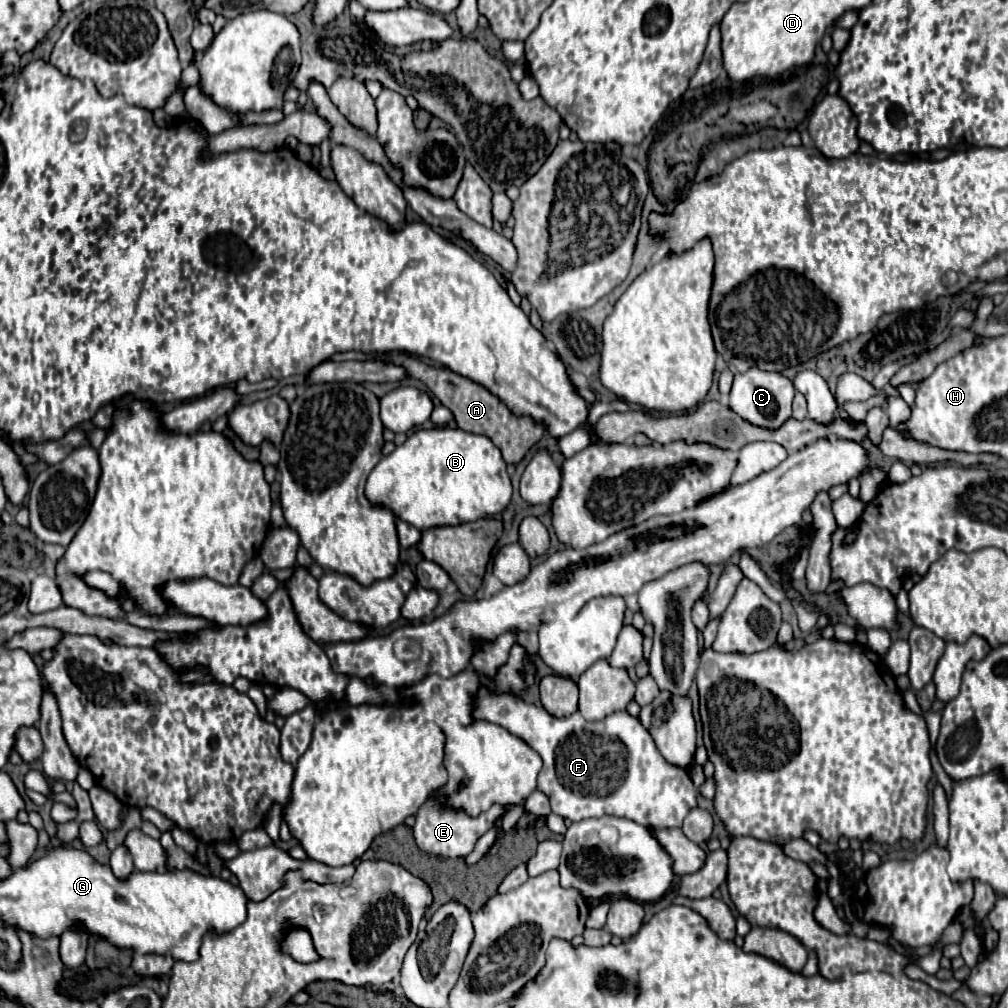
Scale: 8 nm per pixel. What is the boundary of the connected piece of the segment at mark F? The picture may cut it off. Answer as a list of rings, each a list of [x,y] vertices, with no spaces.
[[[481,685],[473,697],[473,719],[485,719],[495,725],[505,727],[509,733],[521,737],[531,749],[535,749],[543,759],[543,769],[537,777],[537,789],[545,793],[551,801],[551,811],[569,819],[573,823],[591,817],[623,817],[641,825],[653,825],[657,829],[681,827],[685,815],[697,807],[697,787],[693,785],[687,769],[673,767],[661,759],[653,737],[637,717],[625,711],[613,713],[601,721],[585,721],[585,717],[575,711],[567,717],[555,717],[543,707],[525,703],[513,693],[495,693],[491,687]]]

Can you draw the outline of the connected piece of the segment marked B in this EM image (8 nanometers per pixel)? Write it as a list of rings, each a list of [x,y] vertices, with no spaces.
[[[449,427],[417,429],[391,455],[381,457],[365,483],[365,497],[371,505],[389,509],[419,531],[501,513],[509,505],[511,493],[507,465],[491,439]]]

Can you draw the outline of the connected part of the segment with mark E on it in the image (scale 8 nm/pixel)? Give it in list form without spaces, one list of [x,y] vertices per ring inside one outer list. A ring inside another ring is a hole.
[[[429,799],[429,803],[425,803],[417,811],[417,821],[415,821],[413,833],[415,833],[415,841],[417,841],[419,849],[433,853],[433,855],[445,855],[445,857],[457,859],[457,857],[467,857],[473,851],[477,839],[487,829],[491,829],[503,815],[505,815],[505,807],[500,804],[493,805],[489,811],[481,813],[479,817],[469,817],[465,813],[445,809],[439,799]]]

